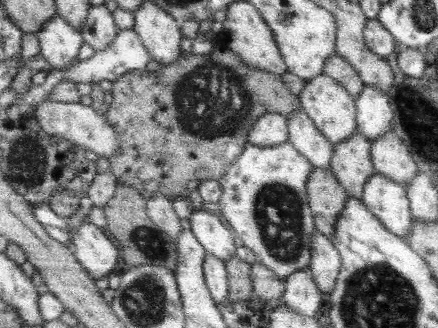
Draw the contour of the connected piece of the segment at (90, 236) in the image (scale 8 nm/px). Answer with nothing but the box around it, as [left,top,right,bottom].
[72,221,123,279]

